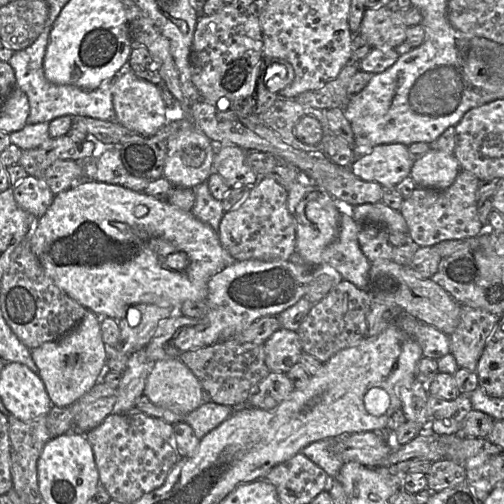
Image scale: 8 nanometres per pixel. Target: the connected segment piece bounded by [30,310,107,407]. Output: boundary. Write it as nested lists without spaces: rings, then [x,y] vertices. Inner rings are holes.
[[[90,310],[71,331],[30,351],[53,406],[59,407],[72,405],[100,381],[107,361],[101,323],[98,315]]]

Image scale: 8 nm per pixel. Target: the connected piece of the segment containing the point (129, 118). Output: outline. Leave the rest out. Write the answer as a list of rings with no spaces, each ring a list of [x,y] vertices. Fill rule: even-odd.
[[[129,66],[122,69],[115,78],[113,87],[115,121],[139,135],[155,135],[166,123],[166,106],[160,96],[158,86],[137,77]]]

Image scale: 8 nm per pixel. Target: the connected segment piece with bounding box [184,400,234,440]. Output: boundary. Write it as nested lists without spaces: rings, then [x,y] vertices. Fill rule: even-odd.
[[[212,402],[203,404],[185,416],[185,423],[193,429],[196,437],[200,440],[211,430],[215,429],[233,412],[233,408]]]

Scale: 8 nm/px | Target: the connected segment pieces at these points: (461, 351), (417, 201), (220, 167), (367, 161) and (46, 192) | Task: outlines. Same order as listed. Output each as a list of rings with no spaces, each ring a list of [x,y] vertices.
[[[469,306],[461,307],[459,323],[454,332],[449,335],[450,354],[455,357],[459,368],[475,372],[486,341],[500,317],[500,315],[492,314],[483,309]]]
[[[461,170],[454,183],[446,189],[416,187],[411,195],[403,199],[400,209],[407,224],[409,241],[416,247],[433,247],[445,240],[481,234],[486,227],[479,220],[476,209],[479,181],[473,174]]]
[[[234,145],[217,146],[213,168],[230,188],[253,186],[260,178],[247,165],[246,152],[246,150]]]
[[[390,143],[375,146],[371,153],[356,158],[349,167],[355,176],[364,181],[377,182],[382,187],[395,187],[410,176],[414,162],[408,146]]]
[[[29,175],[13,187],[13,192],[17,204],[36,219],[46,213],[55,198],[43,179]]]

